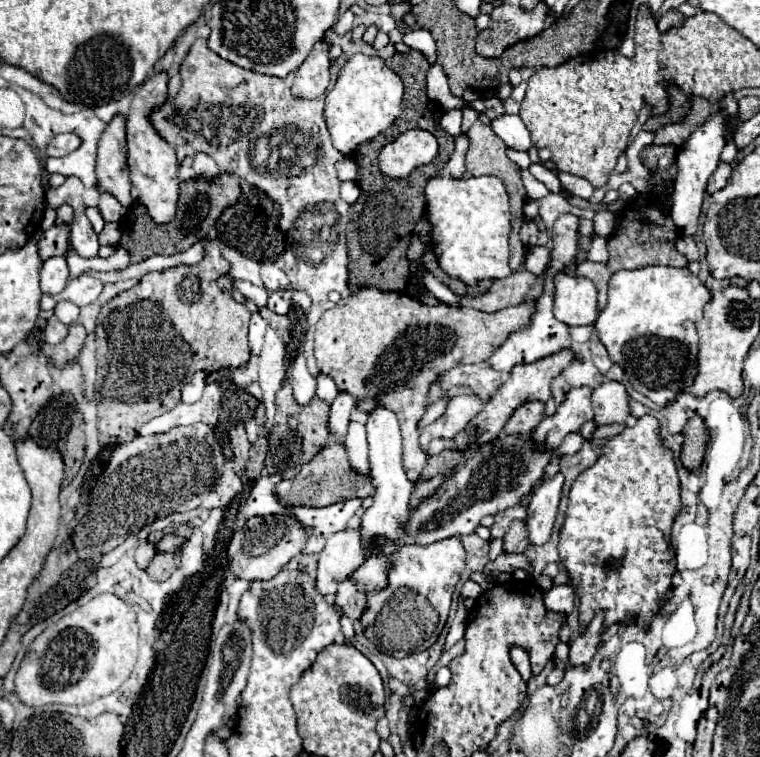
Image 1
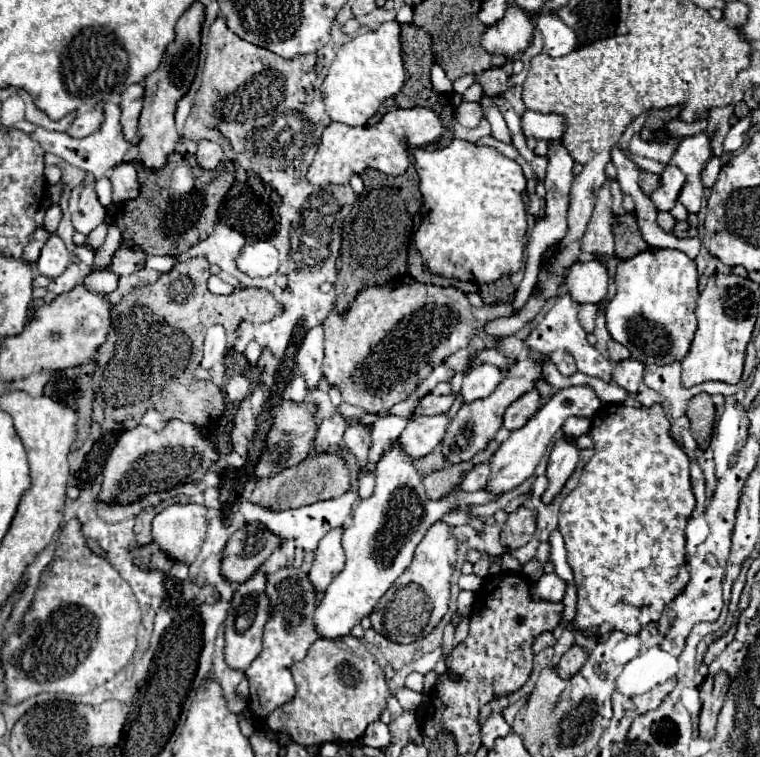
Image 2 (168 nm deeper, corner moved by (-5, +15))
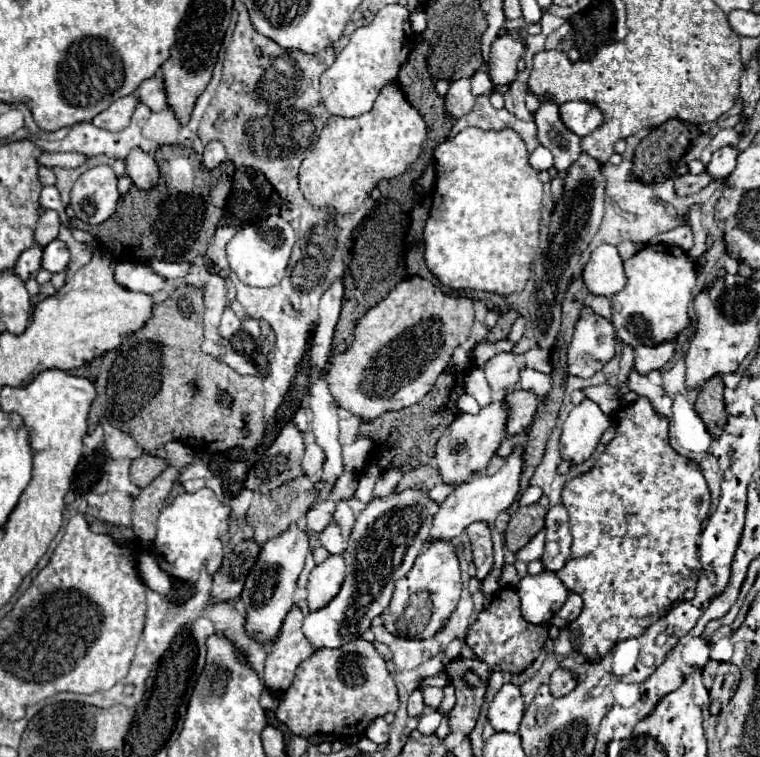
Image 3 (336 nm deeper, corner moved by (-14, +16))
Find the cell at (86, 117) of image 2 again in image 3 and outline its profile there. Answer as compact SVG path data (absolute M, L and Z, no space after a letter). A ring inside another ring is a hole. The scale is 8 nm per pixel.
M133 94L119 98L105 112L97 114L93 118L93 124L103 130L123 130L131 122L131 116L133 116L133 110L137 108L137 104L139 104L139 98Z

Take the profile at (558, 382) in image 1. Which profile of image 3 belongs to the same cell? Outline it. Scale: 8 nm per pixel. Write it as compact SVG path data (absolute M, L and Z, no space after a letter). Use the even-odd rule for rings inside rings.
M583 314L567 350L569 374L591 378L615 356L615 328L599 314Z

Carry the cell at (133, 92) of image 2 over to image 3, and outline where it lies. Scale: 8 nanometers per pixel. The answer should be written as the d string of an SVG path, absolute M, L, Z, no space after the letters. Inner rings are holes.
M151 76L149 80L145 80L137 88L137 94L139 94L139 100L143 104L147 104L153 112L159 112L167 106L167 94L165 94L165 86L163 86L161 76Z

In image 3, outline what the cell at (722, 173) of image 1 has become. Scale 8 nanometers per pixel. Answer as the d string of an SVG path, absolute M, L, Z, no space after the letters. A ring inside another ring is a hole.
M703 172L699 176L693 176L693 174L683 174L683 176L677 176L675 178L675 194L677 196L691 196L695 192L699 192L701 188L705 188L709 184L709 174Z

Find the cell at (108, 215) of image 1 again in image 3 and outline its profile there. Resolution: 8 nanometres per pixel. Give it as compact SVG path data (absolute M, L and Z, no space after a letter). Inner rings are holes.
M133 148L129 156L125 158L125 174L133 180L133 184L141 190L149 190L159 180L159 166L155 164L155 158L141 148Z

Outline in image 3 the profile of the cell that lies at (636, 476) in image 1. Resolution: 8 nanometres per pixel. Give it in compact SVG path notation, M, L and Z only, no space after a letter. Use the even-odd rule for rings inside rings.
M647 398L621 406L613 422L617 434L597 458L595 466L567 480L563 488L563 504L569 510L573 544L569 560L555 574L569 592L577 592L583 598L583 610L579 618L569 624L569 634L575 650L589 662L601 660L619 640L641 636L673 606L695 596L701 568L695 552L711 502L699 466L671 448L669 420L657 414Z

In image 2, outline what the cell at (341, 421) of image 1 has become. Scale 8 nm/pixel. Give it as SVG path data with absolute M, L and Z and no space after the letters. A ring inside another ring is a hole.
M340 411L332 413L330 417L326 417L320 423L316 439L314 439L314 449L316 451L334 451L334 449L338 449L344 431L346 431L344 415Z

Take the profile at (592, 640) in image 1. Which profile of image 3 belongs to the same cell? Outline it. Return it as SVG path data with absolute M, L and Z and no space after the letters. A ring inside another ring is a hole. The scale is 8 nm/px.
M559 668L559 670L555 670L555 672L551 674L549 690L551 690L551 694L553 694L555 698L561 698L561 696L569 694L575 686L577 686L577 678L575 678L569 670Z

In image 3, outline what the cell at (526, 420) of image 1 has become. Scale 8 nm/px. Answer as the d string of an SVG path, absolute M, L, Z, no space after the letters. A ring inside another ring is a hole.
M513 390L505 396L505 404L509 408L505 432L511 436L525 432L531 426L535 410L539 406L537 396L529 390Z

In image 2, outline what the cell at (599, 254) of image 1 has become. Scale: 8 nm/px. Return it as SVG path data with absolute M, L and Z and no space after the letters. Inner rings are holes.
M646 249L630 259L624 259L616 267L616 295L606 307L606 327L614 341L622 343L634 359L642 363L668 365L682 361L690 351L694 331L696 331L696 299L698 291L698 271L694 259L676 249Z

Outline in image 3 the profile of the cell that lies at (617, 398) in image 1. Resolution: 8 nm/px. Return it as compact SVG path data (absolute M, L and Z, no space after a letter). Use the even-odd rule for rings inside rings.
M667 340L667 344L635 348L635 370L639 374L649 374L651 370L663 368L675 354L675 344L675 340Z

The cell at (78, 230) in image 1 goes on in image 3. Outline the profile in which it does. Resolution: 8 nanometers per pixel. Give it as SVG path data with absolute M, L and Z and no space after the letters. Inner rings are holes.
M105 164L85 170L71 190L75 216L87 224L105 222L117 210L117 200L117 176Z

